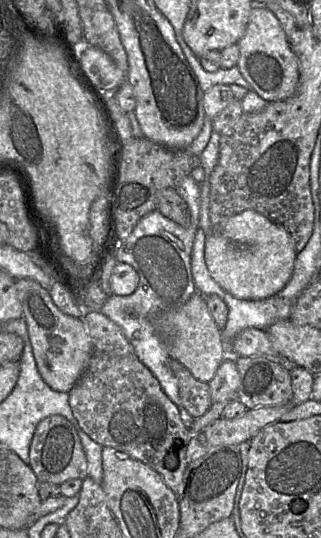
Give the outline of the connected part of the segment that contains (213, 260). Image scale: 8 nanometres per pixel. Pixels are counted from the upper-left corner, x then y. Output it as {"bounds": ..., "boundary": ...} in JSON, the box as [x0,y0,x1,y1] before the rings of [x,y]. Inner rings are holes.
{"bounds":[205,210,296,300],"boundary":[[[244,210],[231,218],[229,218],[224,225],[219,225],[217,228],[213,228],[211,224],[211,233],[207,235],[205,241],[205,261],[209,269],[212,278],[228,293],[232,294],[234,297],[243,300],[262,300],[269,298],[279,291],[281,291],[285,285],[289,282],[292,277],[294,270],[294,263],[296,259],[296,250],[294,248],[293,242],[287,233],[287,231],[280,225],[272,222],[262,214],[253,210]]]}

